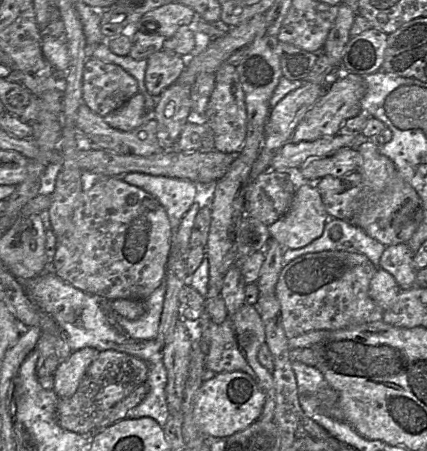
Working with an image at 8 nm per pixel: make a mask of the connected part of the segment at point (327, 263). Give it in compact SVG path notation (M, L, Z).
M330 250L301 255L284 264L275 288L281 308L281 320L288 339L315 330L338 330L350 326L382 321L384 310L369 296L371 279L377 268L365 255Z

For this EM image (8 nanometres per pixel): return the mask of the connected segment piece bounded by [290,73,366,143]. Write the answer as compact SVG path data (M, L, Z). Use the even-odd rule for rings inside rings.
M344 73L332 82L327 91L305 113L296 126L290 141L314 141L322 137L337 134L345 121L358 115L361 111L361 99L366 92L364 76L354 73Z

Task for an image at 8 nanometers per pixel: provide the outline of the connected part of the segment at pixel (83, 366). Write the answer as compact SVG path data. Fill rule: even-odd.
M82 348L72 351L71 355L59 364L54 373L54 391L59 398L70 397L76 392L86 370L99 354L95 348Z

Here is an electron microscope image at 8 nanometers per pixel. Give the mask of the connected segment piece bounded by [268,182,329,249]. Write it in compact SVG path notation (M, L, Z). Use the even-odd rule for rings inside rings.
M301 183L287 213L268 226L271 239L284 248L304 247L319 238L328 220L321 196L314 183Z

